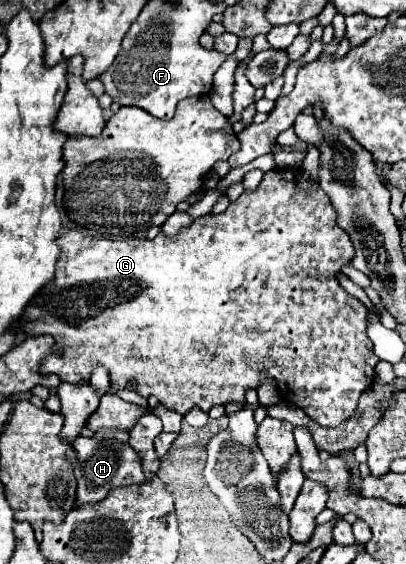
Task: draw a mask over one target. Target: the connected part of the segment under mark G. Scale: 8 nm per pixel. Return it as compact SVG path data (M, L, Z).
M302 168L298 170L268 170L256 190L246 190L238 200L230 202L230 206L220 214L208 214L198 220L194 220L190 226L182 228L174 236L158 234L156 238L134 238L134 240L100 240L90 238L79 230L70 230L62 236L58 236L60 256L56 262L56 274L54 278L30 300L30 306L20 316L20 322L16 330L22 330L28 336L42 336L48 334L54 338L54 348L40 364L40 374L58 374L62 382L68 384L82 384L90 382L92 370L102 364L108 370L110 376L110 388L112 392L120 392L130 386L130 382L136 382L136 392L142 398L148 398L150 394L160 400L162 406L186 414L194 406L198 406L202 412L208 412L212 406L220 404L246 404L246 390L260 386L260 374L274 380L278 386L278 392L284 400L296 402L314 422L320 426L334 428L342 422L346 422L358 404L360 394L370 388L374 382L374 366L380 362L380 358L372 350L372 342L366 334L368 330L368 308L356 300L352 294L348 294L338 284L338 274L342 272L344 264L350 264L354 258L354 246L350 240L350 234L346 234L336 224L336 210L324 194L324 190L318 186L316 180L310 178Z

